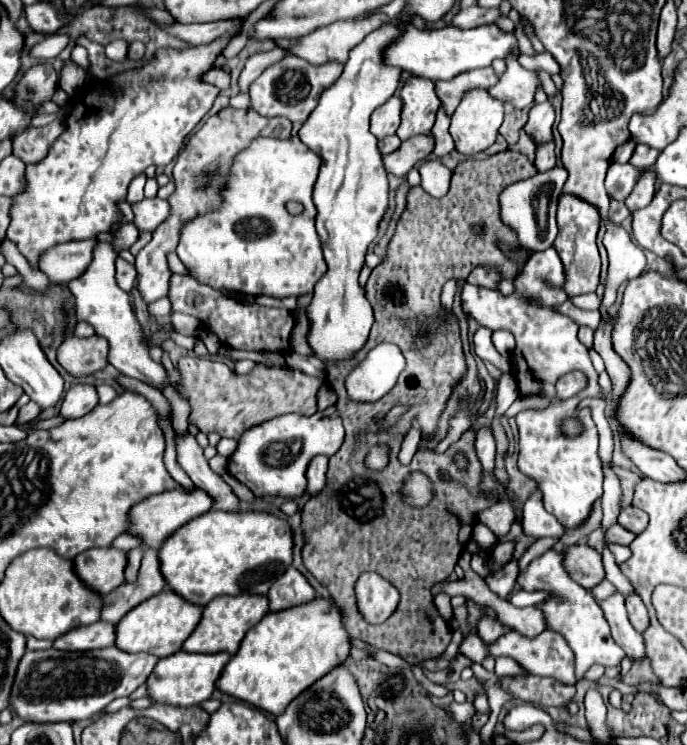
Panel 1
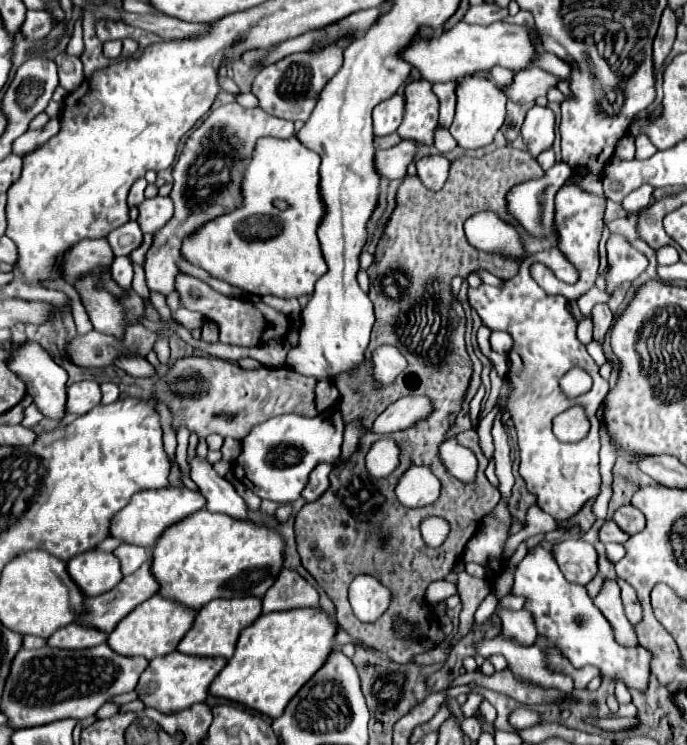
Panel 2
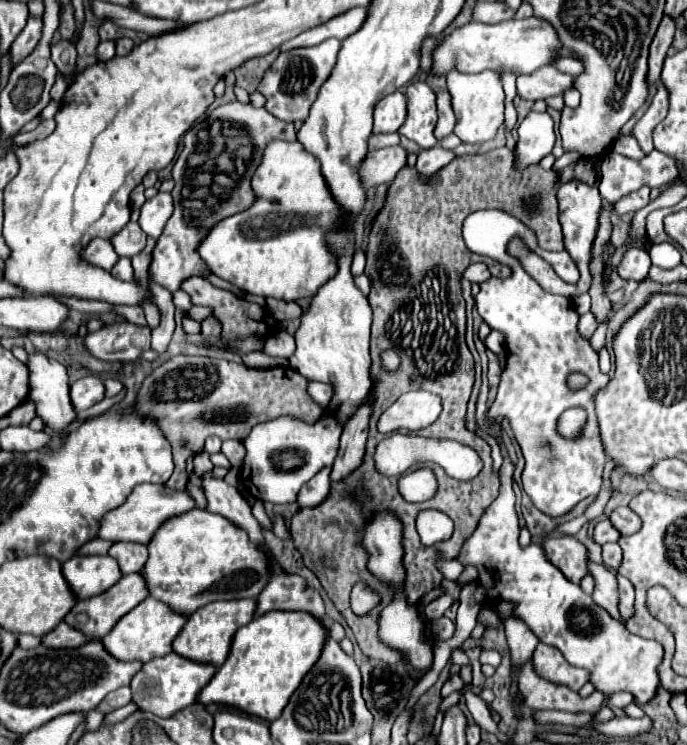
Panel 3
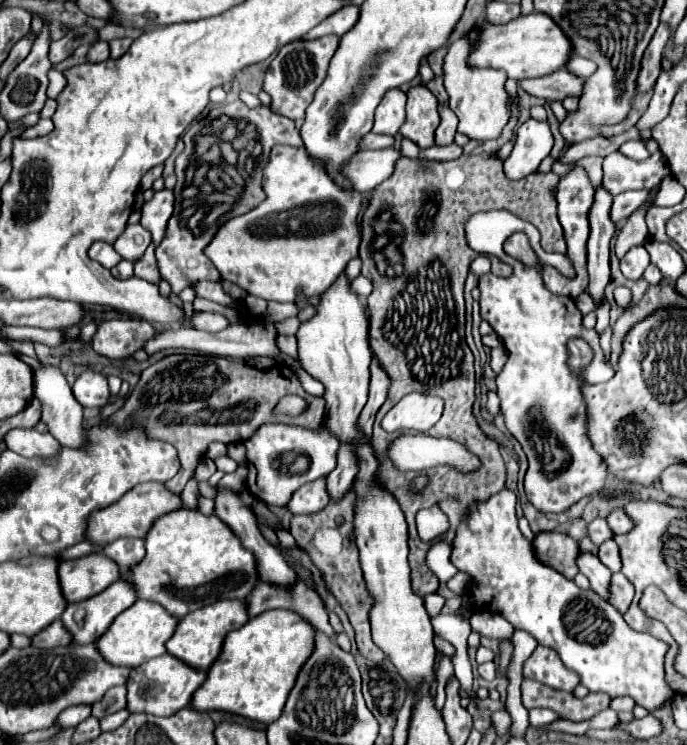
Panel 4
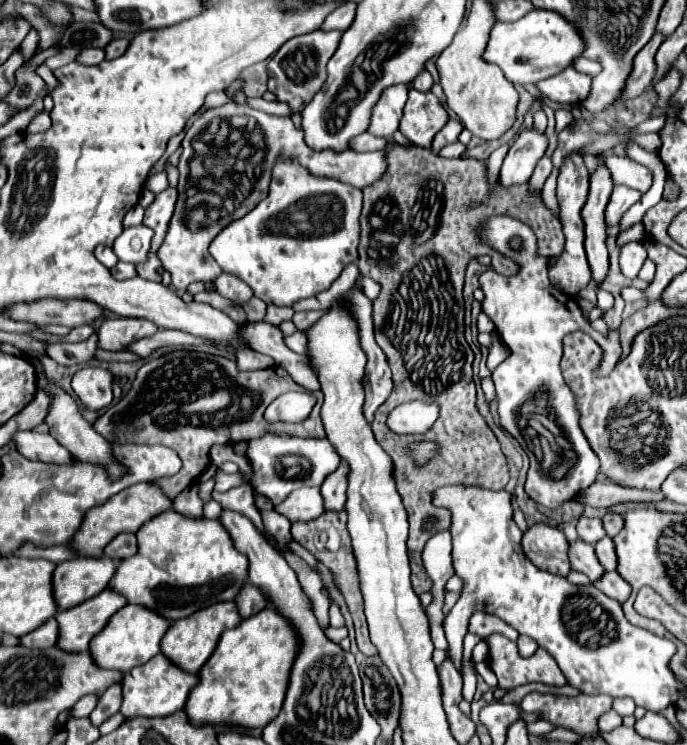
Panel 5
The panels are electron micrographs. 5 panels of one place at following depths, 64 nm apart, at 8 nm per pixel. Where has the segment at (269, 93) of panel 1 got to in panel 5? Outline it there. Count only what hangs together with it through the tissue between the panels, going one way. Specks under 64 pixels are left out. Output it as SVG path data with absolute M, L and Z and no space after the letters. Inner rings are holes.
M320 30L296 36L296 40L288 40L288 44L284 44L284 48L280 48L268 62L268 90L276 96L278 102L288 104L292 114L300 114L312 96L322 88L326 80L326 64L336 52L340 36L342 32Z

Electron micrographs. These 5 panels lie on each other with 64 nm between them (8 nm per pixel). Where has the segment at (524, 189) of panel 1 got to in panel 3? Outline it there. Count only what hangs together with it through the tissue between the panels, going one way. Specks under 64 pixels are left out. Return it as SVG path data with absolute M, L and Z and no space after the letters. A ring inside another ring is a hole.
M568 152L568 154L560 156L560 158L554 162L552 170L554 170L554 172L556 172L556 176L560 178L560 172L562 172L566 166L570 166L572 162L576 162L576 160L580 160L580 156L576 156L576 152Z

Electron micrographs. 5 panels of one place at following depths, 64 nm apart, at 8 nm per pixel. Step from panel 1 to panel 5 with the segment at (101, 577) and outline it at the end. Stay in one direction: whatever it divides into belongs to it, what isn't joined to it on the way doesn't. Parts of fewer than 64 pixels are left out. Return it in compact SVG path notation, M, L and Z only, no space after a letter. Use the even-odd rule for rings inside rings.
M108 556L102 558L74 558L60 562L54 570L54 598L60 610L82 604L100 594L112 580L116 562Z

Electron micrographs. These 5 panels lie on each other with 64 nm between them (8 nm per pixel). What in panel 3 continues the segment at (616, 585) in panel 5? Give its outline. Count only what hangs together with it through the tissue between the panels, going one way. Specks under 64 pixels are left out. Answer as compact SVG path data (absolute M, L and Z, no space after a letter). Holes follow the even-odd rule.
M618 576L618 590L620 590L620 614L628 620L634 616L634 588L630 580Z

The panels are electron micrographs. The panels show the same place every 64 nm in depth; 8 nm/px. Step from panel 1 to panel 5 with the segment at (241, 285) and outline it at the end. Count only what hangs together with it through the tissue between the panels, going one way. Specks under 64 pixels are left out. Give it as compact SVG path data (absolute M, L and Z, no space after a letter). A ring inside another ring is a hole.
M276 160L272 168L272 180L266 200L262 200L244 218L234 220L224 228L210 244L208 252L218 262L222 272L238 276L244 280L256 298L266 304L292 306L296 300L316 296L330 288L330 284L340 276L346 264L358 260L358 240L360 240L360 210L362 192L350 184L342 184L332 178L310 176L308 170L292 160Z

